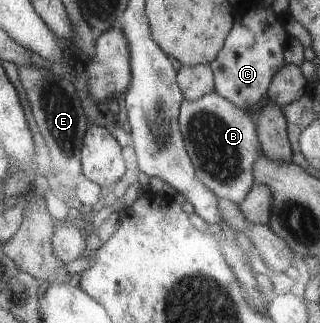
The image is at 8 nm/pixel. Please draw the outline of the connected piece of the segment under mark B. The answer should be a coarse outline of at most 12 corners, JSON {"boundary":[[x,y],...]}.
{"boundary":[[211,92],[178,122],[197,179],[243,205],[262,154],[256,120]]}

